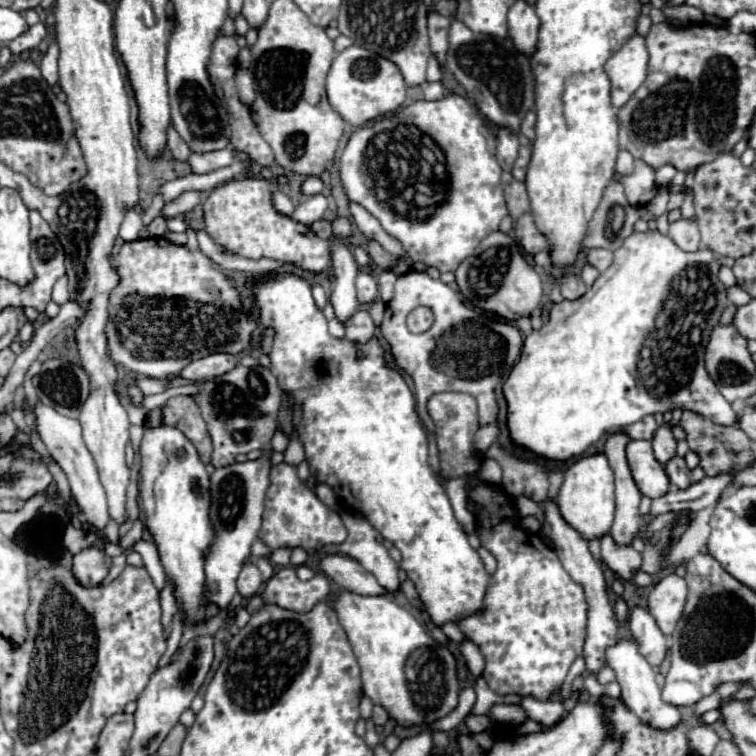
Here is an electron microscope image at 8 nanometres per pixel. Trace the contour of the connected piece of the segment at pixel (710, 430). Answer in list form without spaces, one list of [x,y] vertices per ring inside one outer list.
[[[684,412],[680,426],[686,430],[686,442],[692,450],[696,450],[700,454],[700,466],[704,468],[706,474],[718,474],[718,472],[732,472],[732,470],[742,470],[746,468],[750,462],[736,462],[736,454],[752,454],[750,450],[750,440],[748,436],[738,428],[738,426],[718,426],[712,420],[706,420],[700,414],[692,414],[692,412]]]

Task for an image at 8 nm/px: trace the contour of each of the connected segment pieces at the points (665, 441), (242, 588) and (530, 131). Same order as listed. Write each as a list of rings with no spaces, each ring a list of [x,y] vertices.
[[[660,426],[654,434],[652,440],[652,448],[656,454],[656,460],[664,466],[668,462],[668,458],[672,458],[676,454],[676,440],[672,436],[672,428],[668,426]]]
[[[256,564],[244,566],[244,570],[240,572],[240,578],[238,578],[238,592],[242,594],[242,598],[250,598],[252,594],[260,592],[260,588],[262,588],[262,576],[260,576],[260,570],[256,568]]]
[[[530,110],[530,112],[526,114],[526,118],[522,120],[522,124],[520,124],[520,134],[526,136],[528,140],[534,138],[534,122],[536,122],[536,114]]]

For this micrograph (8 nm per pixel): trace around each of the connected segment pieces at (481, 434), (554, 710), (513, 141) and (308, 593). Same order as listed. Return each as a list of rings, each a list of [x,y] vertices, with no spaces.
[[[488,424],[488,426],[482,426],[478,432],[476,432],[476,450],[480,454],[484,454],[488,450],[488,446],[500,436],[500,426],[498,424]]]
[[[526,696],[522,698],[522,706],[528,710],[528,714],[532,714],[532,720],[540,722],[542,726],[554,726],[564,714],[564,706],[558,700],[538,700]]]
[[[502,126],[502,128],[498,130],[498,162],[500,162],[500,166],[502,166],[504,170],[508,170],[508,172],[512,170],[512,164],[514,164],[514,160],[516,160],[518,146],[520,146],[518,136],[516,136],[510,128]]]
[[[284,568],[276,572],[262,592],[264,602],[276,602],[286,610],[310,612],[320,600],[326,600],[330,594],[330,582],[324,574],[316,574],[312,580],[302,582],[294,568]]]

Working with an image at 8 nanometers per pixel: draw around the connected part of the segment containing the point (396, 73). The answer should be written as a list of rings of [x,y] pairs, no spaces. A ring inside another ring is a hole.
[[[354,44],[336,54],[326,78],[326,92],[334,110],[340,112],[348,124],[362,126],[386,112],[398,110],[406,100],[406,82],[394,62]]]

